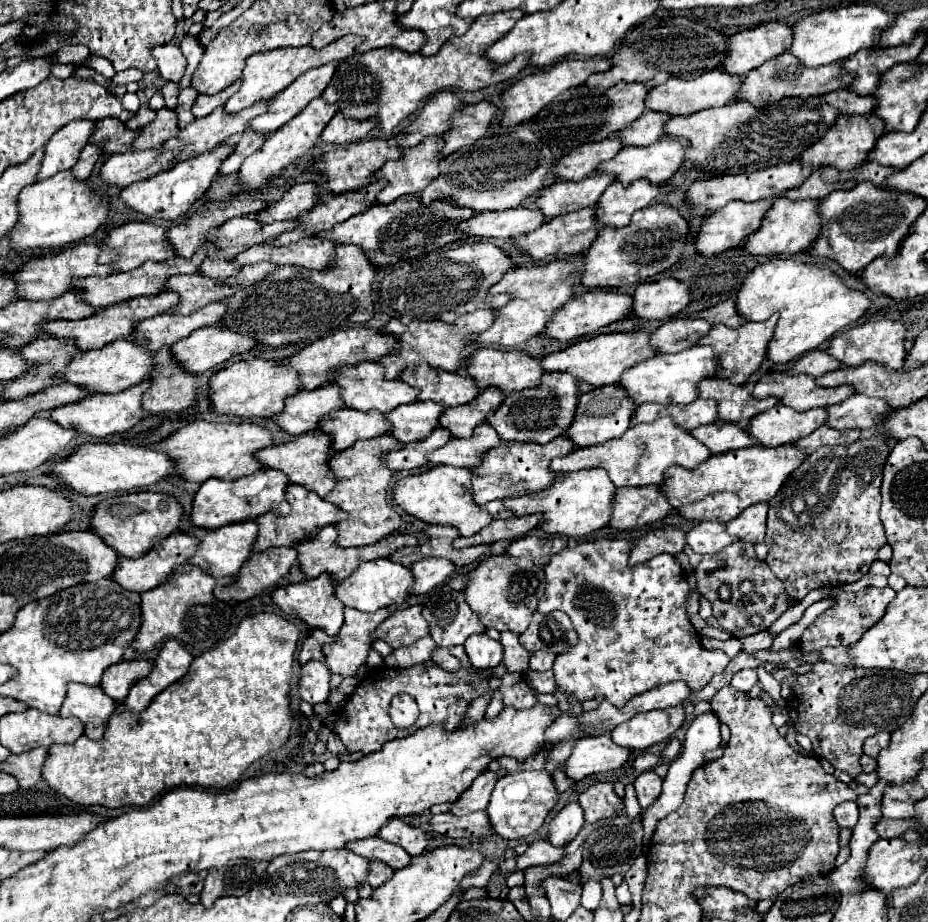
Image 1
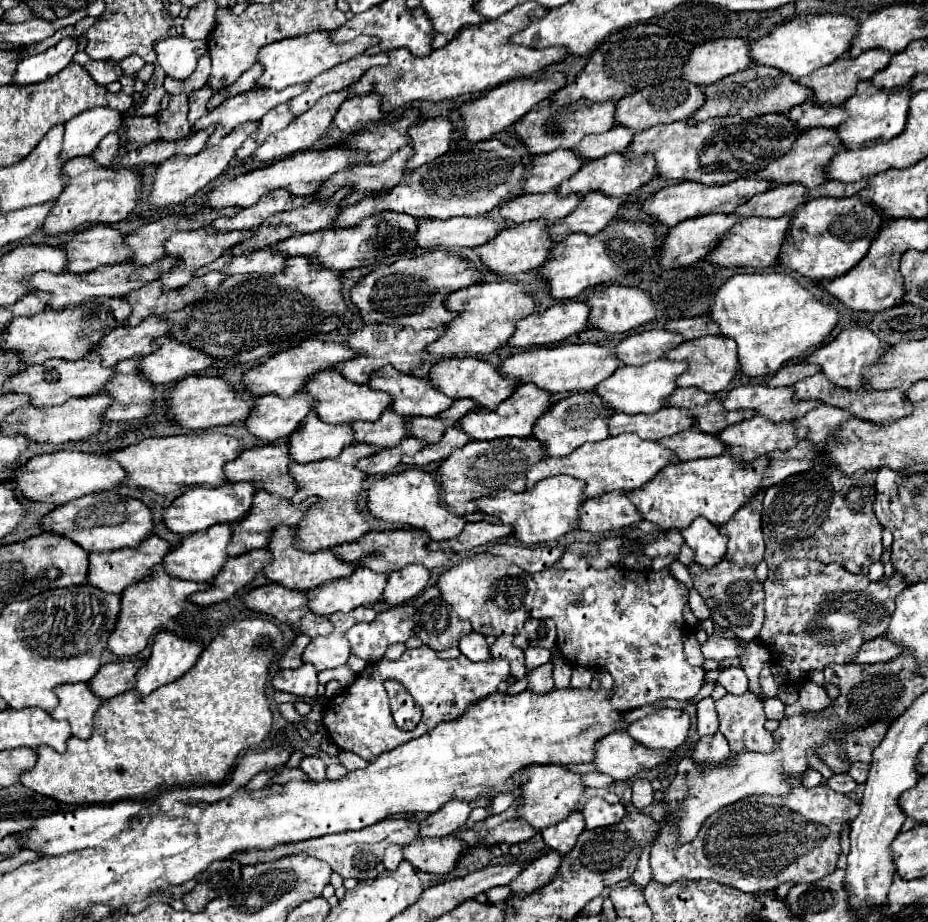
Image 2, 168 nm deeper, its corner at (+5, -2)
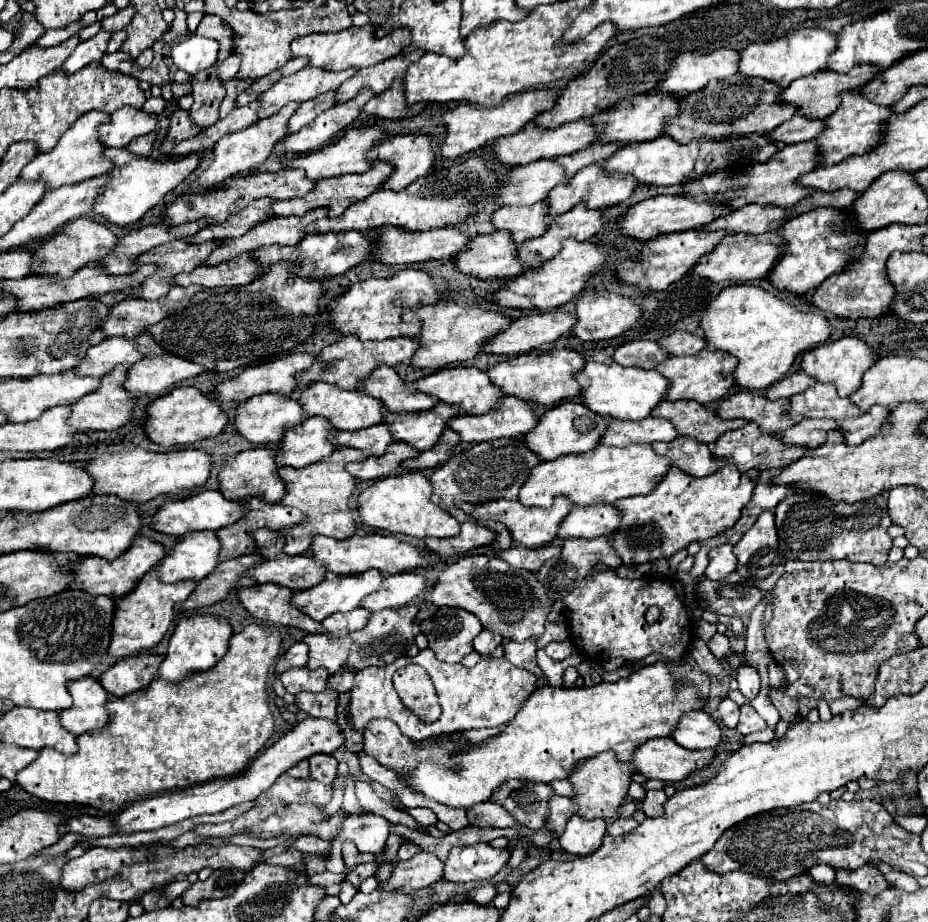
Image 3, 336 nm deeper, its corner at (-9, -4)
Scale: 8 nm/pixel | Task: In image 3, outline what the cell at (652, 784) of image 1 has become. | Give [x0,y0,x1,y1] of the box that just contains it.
[643,790,667,818]

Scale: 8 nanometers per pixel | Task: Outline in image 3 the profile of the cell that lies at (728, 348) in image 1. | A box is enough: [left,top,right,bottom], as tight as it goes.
[659,348,737,404]

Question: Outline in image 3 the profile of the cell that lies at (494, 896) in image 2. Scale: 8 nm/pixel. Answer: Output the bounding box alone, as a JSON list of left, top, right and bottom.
[467,884,497,906]

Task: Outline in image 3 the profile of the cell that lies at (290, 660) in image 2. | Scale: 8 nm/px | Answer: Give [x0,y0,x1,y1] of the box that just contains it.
[275,642,307,674]

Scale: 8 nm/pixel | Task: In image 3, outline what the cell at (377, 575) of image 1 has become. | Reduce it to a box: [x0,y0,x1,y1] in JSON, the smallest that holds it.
[293,570,383,622]

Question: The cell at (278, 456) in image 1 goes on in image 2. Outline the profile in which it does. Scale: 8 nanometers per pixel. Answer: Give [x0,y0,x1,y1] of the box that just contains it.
[225,444,297,498]

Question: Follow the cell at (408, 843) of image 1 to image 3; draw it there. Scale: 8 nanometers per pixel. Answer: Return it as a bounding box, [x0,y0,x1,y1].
[445,842,509,882]

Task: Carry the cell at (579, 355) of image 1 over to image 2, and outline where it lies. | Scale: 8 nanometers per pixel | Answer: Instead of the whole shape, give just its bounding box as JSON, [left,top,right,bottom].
[499,344,623,394]

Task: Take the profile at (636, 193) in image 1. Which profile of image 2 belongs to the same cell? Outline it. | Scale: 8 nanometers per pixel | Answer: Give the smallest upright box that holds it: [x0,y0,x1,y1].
[551,192,625,242]

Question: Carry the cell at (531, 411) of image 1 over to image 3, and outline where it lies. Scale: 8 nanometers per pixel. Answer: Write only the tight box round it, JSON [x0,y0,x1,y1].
[447,396,535,442]

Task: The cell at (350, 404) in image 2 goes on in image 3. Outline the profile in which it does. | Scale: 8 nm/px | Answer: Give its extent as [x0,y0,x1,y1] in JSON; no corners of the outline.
[299,382,383,430]

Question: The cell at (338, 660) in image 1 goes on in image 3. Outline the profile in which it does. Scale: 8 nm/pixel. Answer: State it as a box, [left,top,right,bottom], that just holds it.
[303,608,369,674]

